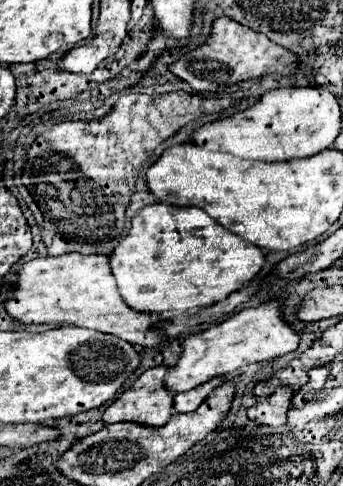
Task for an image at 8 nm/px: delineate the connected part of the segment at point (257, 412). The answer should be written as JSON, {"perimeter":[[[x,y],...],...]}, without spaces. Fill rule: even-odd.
{"perimeter":[[[282,386],[272,396],[258,398],[258,404],[248,408],[248,418],[258,424],[284,426],[286,412],[292,406],[292,396],[294,396],[294,390],[290,386]]]}

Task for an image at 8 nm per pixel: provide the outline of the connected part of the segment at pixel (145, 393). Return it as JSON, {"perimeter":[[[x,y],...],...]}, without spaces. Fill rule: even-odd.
{"perimeter":[[[164,384],[142,386],[142,388],[128,388],[118,400],[114,400],[104,410],[102,420],[108,422],[108,424],[126,422],[128,420],[128,422],[138,422],[138,424],[148,424],[148,426],[164,426],[172,418],[172,410],[156,410],[156,408],[152,408],[152,406],[158,406],[158,404],[152,404],[152,400],[156,400],[156,396],[160,396],[160,400],[164,400],[164,404],[170,404],[170,400],[172,400],[172,394],[164,388]]]}

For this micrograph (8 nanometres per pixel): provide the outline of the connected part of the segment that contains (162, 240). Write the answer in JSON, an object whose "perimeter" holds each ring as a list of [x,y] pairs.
{"perimeter":[[[160,202],[138,210],[130,234],[110,256],[110,268],[124,302],[142,312],[186,312],[222,302],[228,294],[244,288],[264,262],[262,248],[216,224],[204,210]]]}

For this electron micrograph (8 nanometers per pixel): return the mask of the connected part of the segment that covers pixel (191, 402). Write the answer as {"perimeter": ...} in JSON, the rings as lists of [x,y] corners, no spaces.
{"perimeter":[[[214,378],[214,380],[206,382],[206,384],[202,384],[200,388],[192,388],[192,390],[188,390],[188,392],[178,392],[178,394],[174,396],[174,410],[176,410],[176,412],[192,412],[192,410],[196,410],[196,408],[202,404],[202,400],[204,400],[214,388],[218,388],[222,382],[224,382],[224,378]]]}

